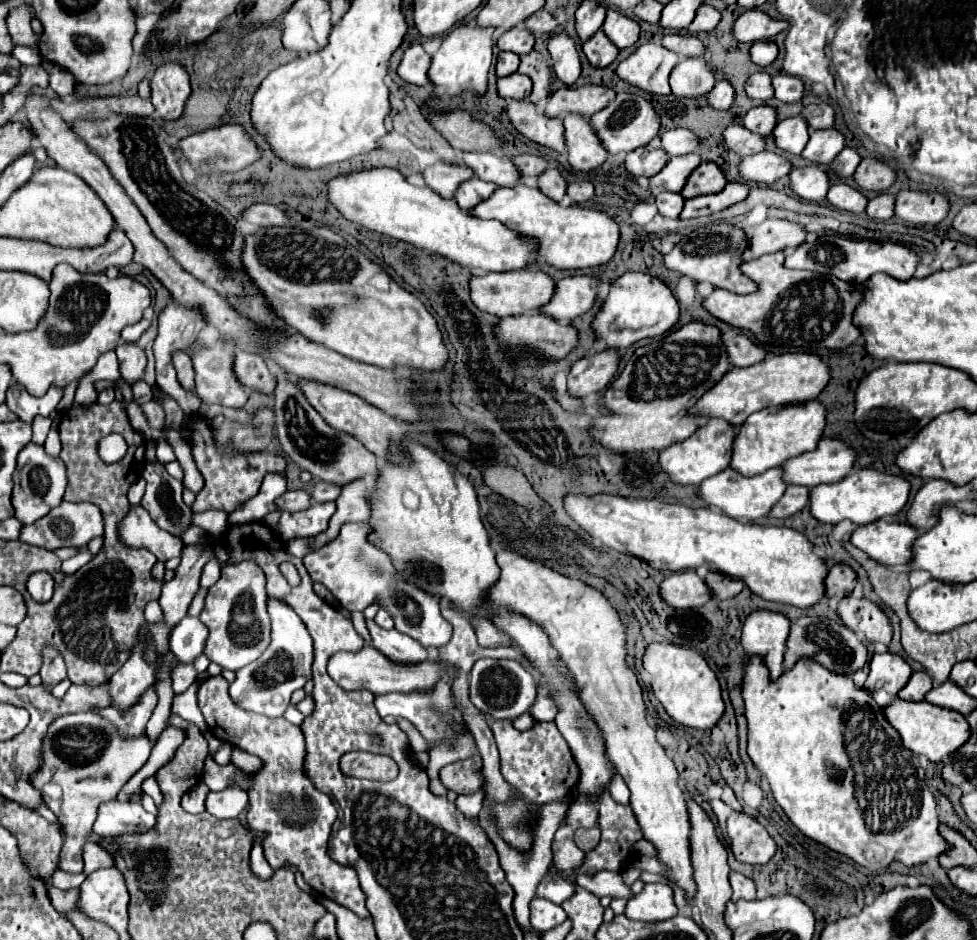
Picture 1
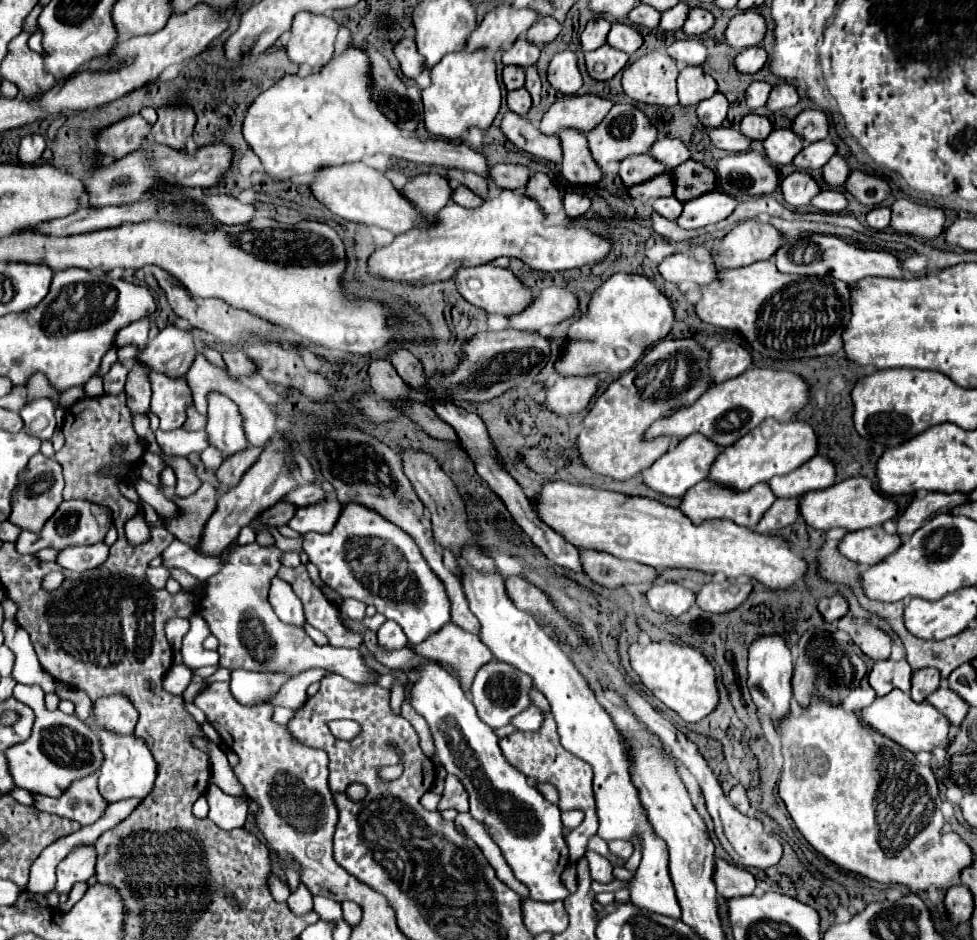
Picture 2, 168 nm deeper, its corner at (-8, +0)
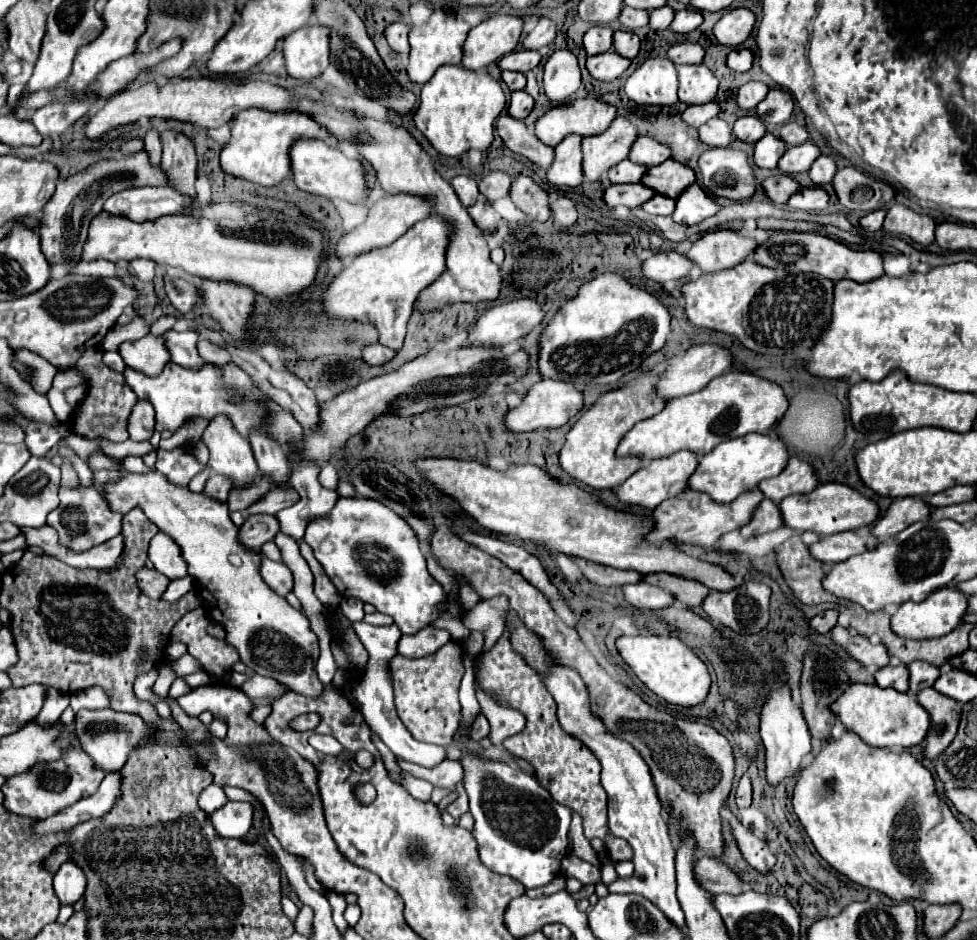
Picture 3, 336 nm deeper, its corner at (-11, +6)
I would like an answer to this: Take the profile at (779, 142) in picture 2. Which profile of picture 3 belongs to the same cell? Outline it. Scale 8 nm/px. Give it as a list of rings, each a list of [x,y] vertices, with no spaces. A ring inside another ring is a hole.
[[[765,134],[757,144],[755,144],[755,154],[753,160],[759,168],[767,168],[773,170],[777,168],[779,158],[783,156],[783,152],[787,150],[787,146],[783,146],[781,138],[775,138],[775,134]]]

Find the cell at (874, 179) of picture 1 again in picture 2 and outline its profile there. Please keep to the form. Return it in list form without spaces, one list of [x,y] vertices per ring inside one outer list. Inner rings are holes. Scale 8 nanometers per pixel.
[[[852,170],[844,188],[864,206],[880,206],[890,196],[890,186],[886,178],[866,174],[862,170]]]

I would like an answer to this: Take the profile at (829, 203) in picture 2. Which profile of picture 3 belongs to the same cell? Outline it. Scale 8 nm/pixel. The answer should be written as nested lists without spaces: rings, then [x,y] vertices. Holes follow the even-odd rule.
[[[807,186],[797,194],[793,194],[787,206],[795,210],[805,210],[805,212],[821,212],[829,206],[829,194],[821,186]]]

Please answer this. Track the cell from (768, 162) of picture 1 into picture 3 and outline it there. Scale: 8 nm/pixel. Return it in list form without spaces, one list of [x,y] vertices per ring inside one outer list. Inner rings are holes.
[[[711,148],[699,158],[701,184],[715,198],[735,202],[749,200],[757,190],[757,178],[743,150]]]

